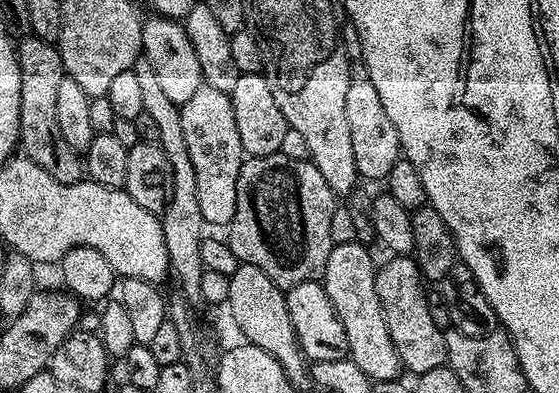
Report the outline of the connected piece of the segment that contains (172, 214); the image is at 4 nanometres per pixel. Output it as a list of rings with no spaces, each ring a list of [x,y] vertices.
[[[139,56],[133,67],[136,83],[140,87],[140,95],[144,98],[142,111],[150,116],[160,130],[160,139],[164,155],[168,155],[168,163],[172,163],[172,203],[160,214],[164,231],[164,247],[170,256],[170,267],[173,276],[182,282],[181,296],[189,301],[201,300],[200,280],[204,268],[200,259],[200,243],[208,226],[204,215],[200,215],[200,198],[196,195],[196,170],[192,167],[192,159],[188,159],[188,146],[184,143],[184,130],[180,124],[180,107],[168,99],[168,94],[160,87],[156,71],[152,71],[152,63]]]

